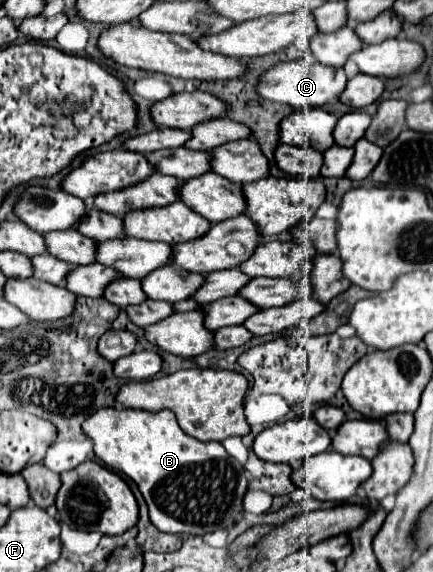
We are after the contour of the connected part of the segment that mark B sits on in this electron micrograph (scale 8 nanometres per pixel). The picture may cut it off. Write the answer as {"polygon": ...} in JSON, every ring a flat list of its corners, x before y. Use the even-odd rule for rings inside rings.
{"polygon":[[101,408,89,416,89,420,85,420,83,432,93,440,95,456,103,464,129,476,139,486,149,506,149,518,161,532,201,536,219,528,231,528,243,514,243,496,247,492,245,468,233,456,229,456,219,442,199,442,185,434,171,410,153,414,129,408]]}

